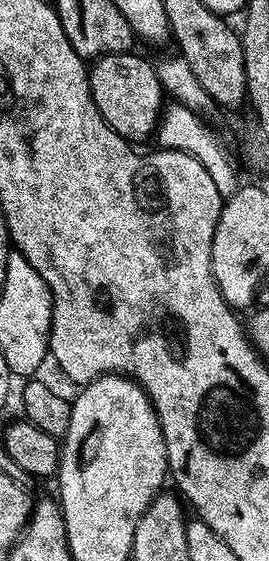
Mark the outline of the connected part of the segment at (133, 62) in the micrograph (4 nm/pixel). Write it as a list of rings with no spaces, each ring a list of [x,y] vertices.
[[[137,51],[108,53],[106,57],[96,58],[88,66],[88,71],[95,107],[99,107],[99,115],[103,115],[119,136],[130,143],[138,143],[144,137],[152,138],[156,134],[167,94],[159,83],[157,66],[152,60],[149,62],[140,57]]]

